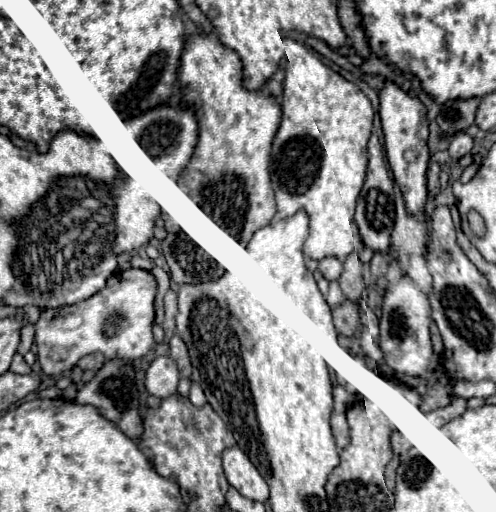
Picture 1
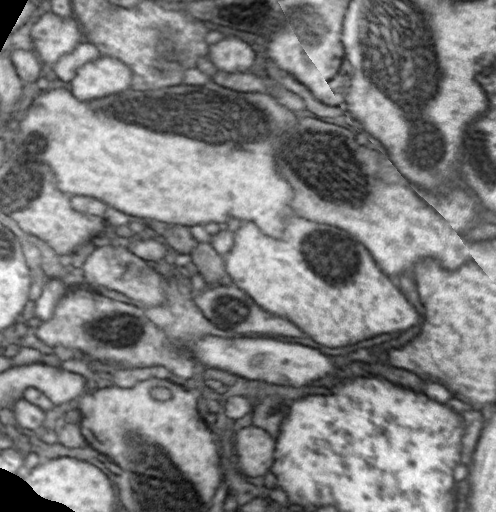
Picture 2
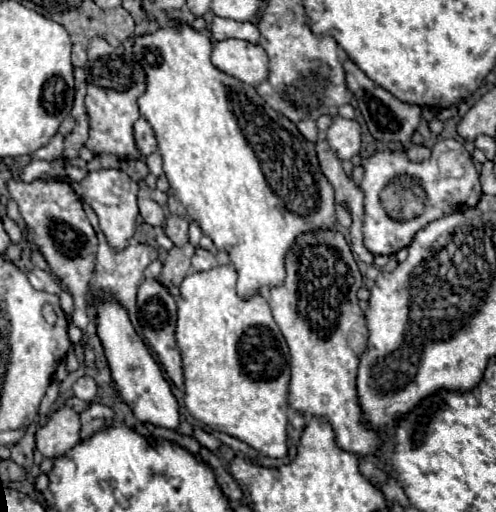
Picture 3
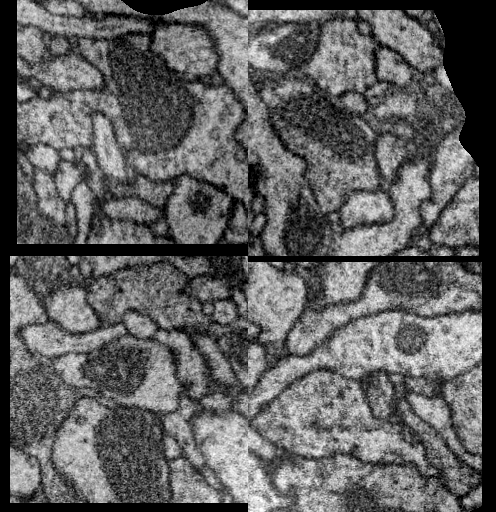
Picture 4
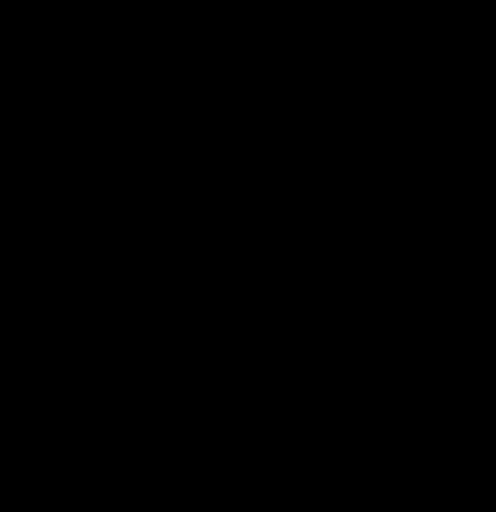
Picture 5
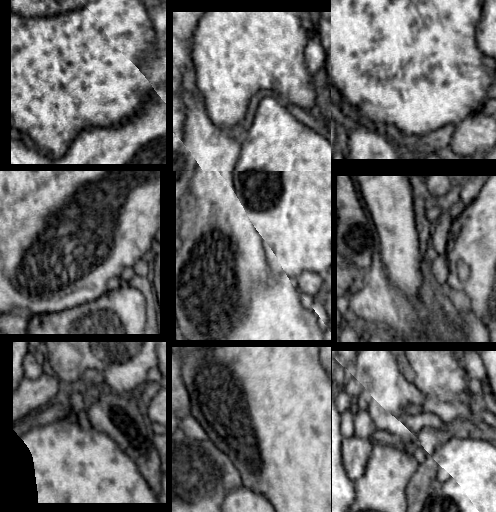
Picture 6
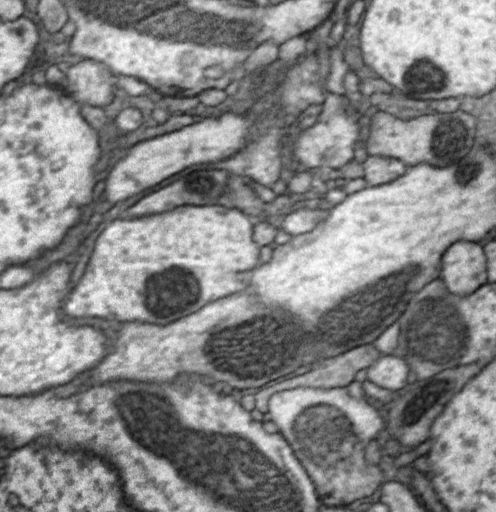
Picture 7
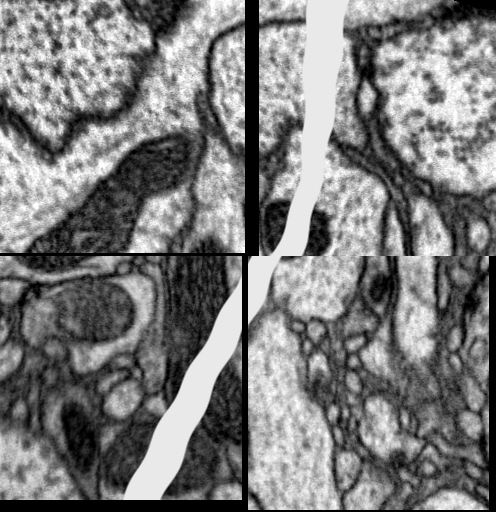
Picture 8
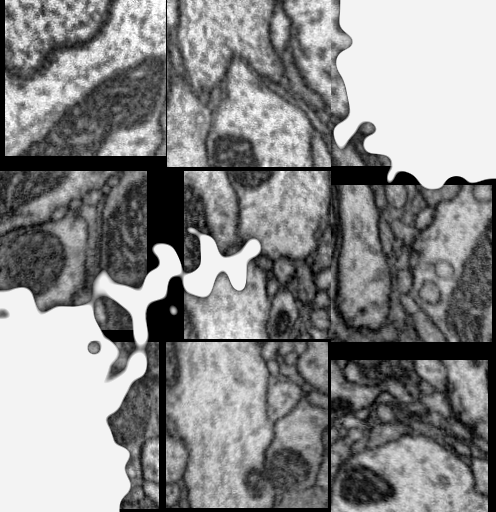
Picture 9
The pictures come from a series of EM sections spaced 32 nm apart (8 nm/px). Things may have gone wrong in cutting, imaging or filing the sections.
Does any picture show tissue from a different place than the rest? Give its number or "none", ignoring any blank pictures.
4

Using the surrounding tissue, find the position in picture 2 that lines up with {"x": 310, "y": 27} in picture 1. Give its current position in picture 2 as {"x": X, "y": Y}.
{"x": 417, "y": 347}

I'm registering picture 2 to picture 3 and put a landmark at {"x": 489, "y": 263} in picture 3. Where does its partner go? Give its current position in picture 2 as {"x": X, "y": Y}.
{"x": 407, "y": 14}

